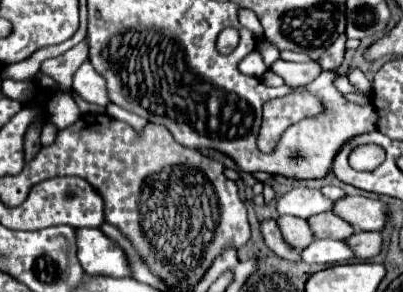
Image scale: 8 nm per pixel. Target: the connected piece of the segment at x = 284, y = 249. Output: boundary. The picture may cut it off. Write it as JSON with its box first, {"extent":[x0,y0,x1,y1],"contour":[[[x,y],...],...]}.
{"extent":[261,221,301,261],"contour":[[[261,221],[261,233],[265,237],[265,243],[267,247],[281,259],[287,259],[287,261],[301,261],[301,251],[299,249],[293,249],[283,237],[281,237],[281,231],[279,231],[279,225],[277,221]]]}

